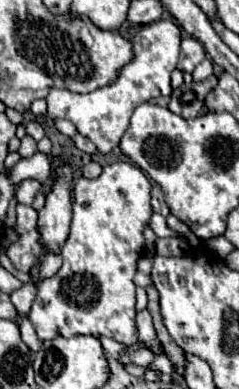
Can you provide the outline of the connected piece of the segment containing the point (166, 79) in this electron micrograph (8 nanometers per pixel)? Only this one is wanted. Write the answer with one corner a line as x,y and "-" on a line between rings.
160,19
148,25
130,27
132,33
132,49
134,59
120,69
116,81
106,87
100,87
92,93
72,93
70,89
50,89
48,101
48,117
50,119
68,119
76,125
76,131
90,139
98,153
110,153
118,143
124,131
128,129
128,121
136,105
148,103
154,97
170,95
170,73
176,69
178,53
180,53
180,27
172,19

